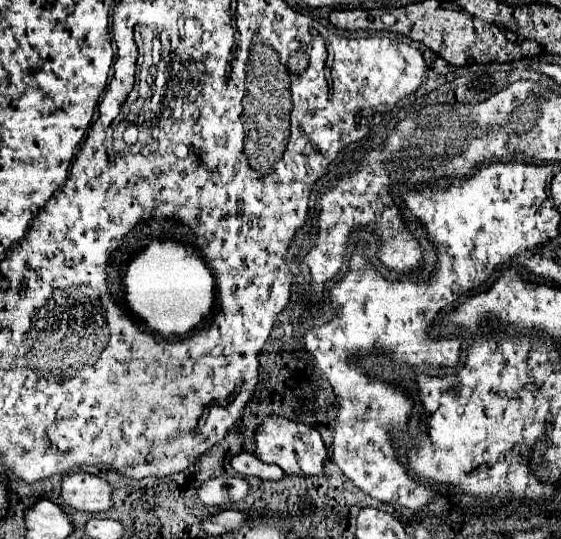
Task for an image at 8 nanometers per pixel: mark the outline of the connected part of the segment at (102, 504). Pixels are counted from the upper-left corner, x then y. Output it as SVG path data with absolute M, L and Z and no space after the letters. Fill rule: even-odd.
M74 472L62 480L62 498L68 506L86 512L106 512L114 506L112 486L100 476Z

